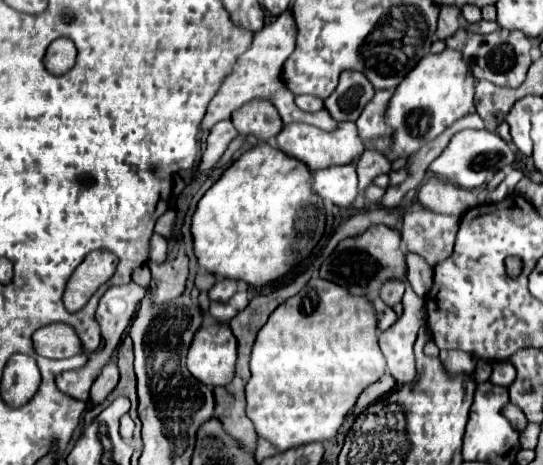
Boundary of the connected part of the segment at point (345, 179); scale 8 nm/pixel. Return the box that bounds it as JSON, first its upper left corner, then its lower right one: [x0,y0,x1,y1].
[312,164,358,215]

